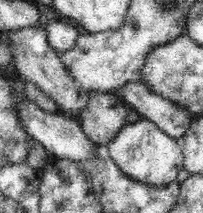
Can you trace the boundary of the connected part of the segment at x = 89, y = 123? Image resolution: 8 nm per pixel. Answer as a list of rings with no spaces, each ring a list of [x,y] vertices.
[[[93,92],[89,94],[88,106],[80,113],[82,128],[88,136],[101,144],[109,144],[125,126],[124,119],[130,109],[114,94],[110,92]]]

